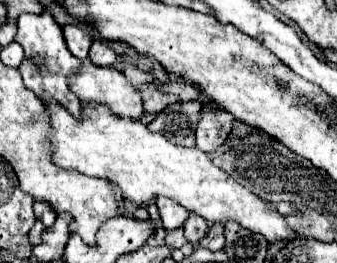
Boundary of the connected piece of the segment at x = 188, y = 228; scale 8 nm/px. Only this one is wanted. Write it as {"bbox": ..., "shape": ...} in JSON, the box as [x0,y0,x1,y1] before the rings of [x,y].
{"bbox":[183,213,209,245],"shape":[[[193,213],[187,217],[183,227],[185,227],[185,239],[193,245],[197,245],[199,239],[205,237],[205,233],[209,231],[209,225],[199,215],[193,215]]]}

